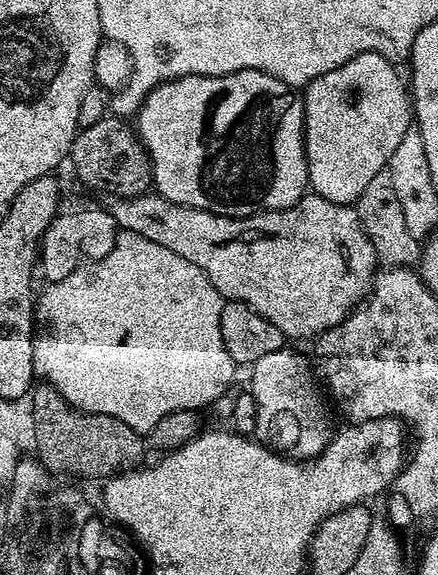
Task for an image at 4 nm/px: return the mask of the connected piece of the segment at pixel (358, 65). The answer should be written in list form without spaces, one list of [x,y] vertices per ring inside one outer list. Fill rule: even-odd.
[[[360,53],[347,63],[310,81],[303,89],[305,103],[305,154],[309,189],[331,203],[353,205],[375,175],[387,169],[395,147],[414,124],[413,102],[407,81],[397,74],[398,66],[378,53]]]

